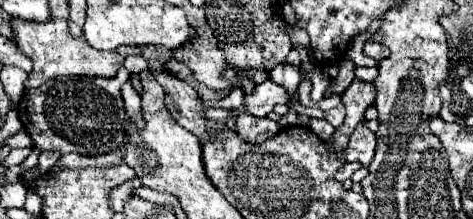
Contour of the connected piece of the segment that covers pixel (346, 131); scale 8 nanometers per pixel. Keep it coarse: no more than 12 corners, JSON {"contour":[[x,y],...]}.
{"contour":[[354,80],[342,95],[346,118],[328,142],[348,142],[374,104],[372,82]]}

